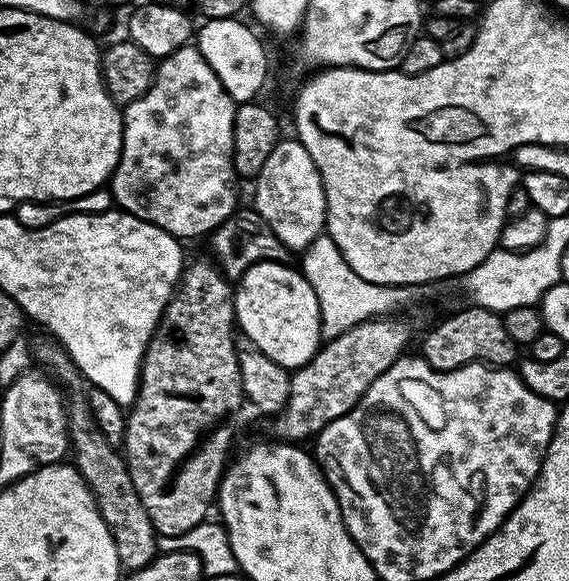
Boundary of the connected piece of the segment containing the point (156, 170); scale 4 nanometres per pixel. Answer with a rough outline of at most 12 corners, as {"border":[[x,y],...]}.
{"border":[[195,44],[122,111],[114,205],[180,240],[237,209],[236,101]]}

